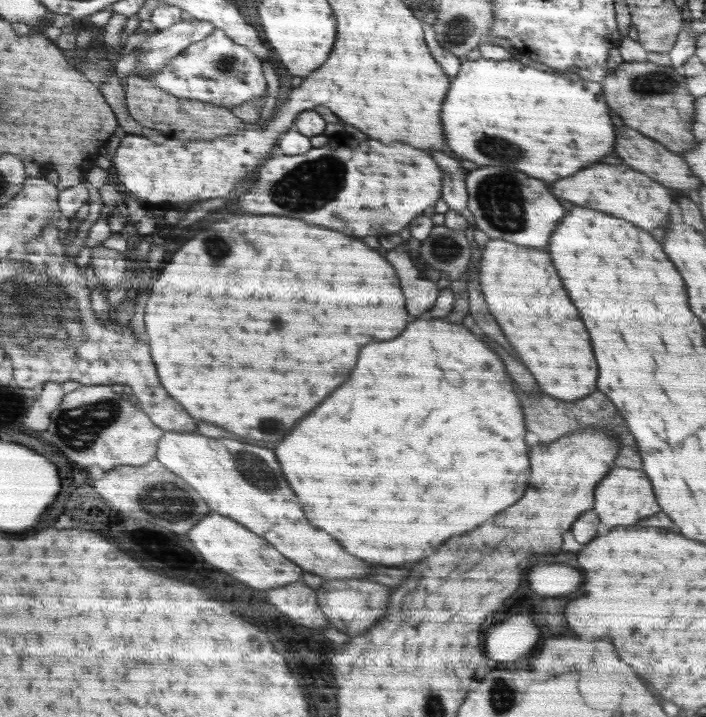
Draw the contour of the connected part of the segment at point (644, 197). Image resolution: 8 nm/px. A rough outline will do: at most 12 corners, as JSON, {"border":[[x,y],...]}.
{"border":[[598,164],[550,184],[572,204],[646,232],[670,222],[668,187]]}

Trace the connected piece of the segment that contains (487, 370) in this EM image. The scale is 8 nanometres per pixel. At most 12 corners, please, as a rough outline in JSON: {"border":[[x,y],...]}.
{"border":[[416,320],[280,448],[372,564],[518,502],[504,362]]}

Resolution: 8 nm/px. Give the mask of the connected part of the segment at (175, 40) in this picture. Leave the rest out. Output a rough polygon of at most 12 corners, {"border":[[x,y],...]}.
{"border":[[195,19],[156,32],[136,50],[133,74],[166,68],[189,44],[210,36],[214,24]]}

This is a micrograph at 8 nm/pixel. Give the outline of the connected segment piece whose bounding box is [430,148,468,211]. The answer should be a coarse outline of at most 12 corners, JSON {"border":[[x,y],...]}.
{"border":[[431,148],[444,172],[442,197],[453,211],[467,208],[467,173],[456,157]]}

